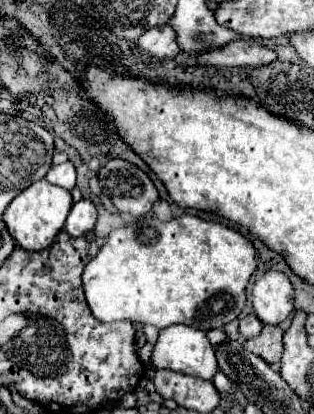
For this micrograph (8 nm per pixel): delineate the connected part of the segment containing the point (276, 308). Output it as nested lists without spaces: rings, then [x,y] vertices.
[[[280,271],[264,273],[252,289],[252,307],[264,325],[282,323],[294,309],[294,289]]]

